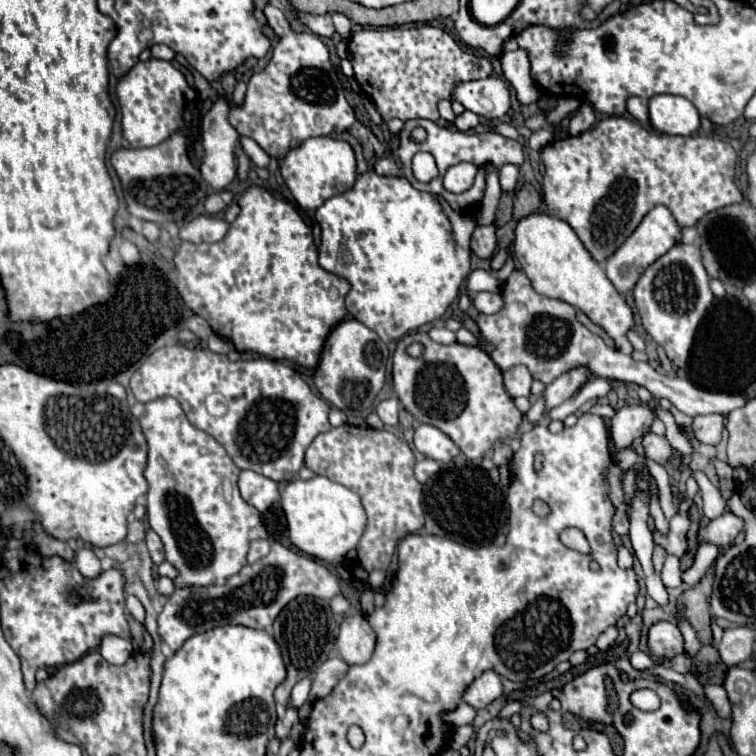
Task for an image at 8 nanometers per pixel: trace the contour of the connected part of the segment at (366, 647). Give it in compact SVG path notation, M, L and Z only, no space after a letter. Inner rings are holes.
M355 613L343 619L337 635L337 649L341 653L341 659L349 665L367 663L371 659L375 649L375 633L365 615Z

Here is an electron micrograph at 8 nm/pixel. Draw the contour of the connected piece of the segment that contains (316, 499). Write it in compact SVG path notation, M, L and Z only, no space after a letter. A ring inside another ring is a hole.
M313 477L309 481L289 481L281 493L281 507L287 517L291 543L303 553L333 565L341 563L345 555L357 547L367 525L367 515L361 505L361 497L355 491L327 477Z

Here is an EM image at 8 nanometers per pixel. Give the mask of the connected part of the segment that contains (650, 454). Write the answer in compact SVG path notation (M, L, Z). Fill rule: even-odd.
M651 431L643 435L643 447L645 447L645 459L651 459L659 465L667 465L673 457L673 447L669 445L667 437L659 437Z

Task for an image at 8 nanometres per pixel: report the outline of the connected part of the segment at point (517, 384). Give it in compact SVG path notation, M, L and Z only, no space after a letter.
M523 365L513 367L511 371L503 373L503 379L505 379L505 389L511 397L529 397L531 395L533 377L527 367L523 367Z

